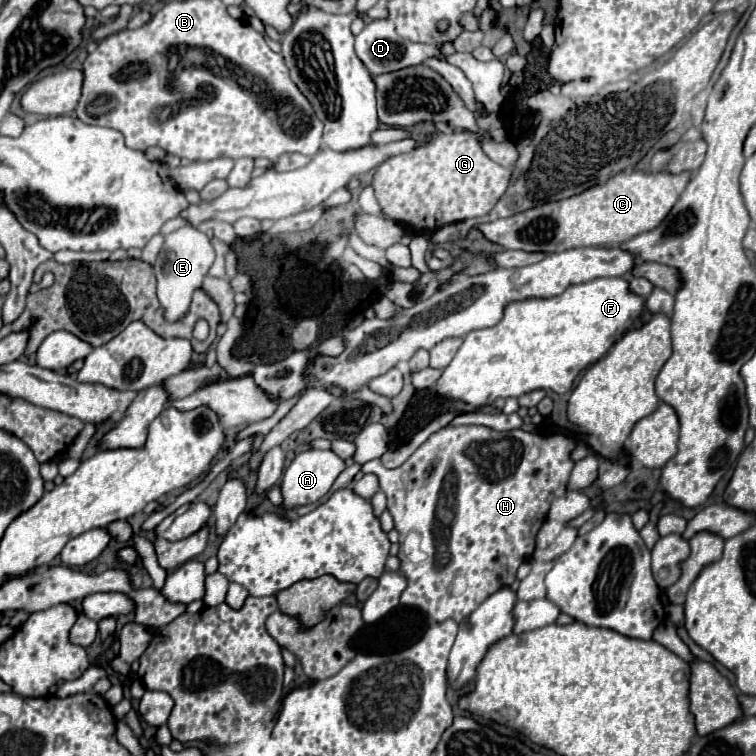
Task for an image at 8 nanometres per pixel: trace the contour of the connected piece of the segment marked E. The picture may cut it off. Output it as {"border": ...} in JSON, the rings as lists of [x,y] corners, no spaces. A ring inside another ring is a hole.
{"border":[[[187,224],[165,236],[163,248],[155,262],[155,274],[157,274],[157,296],[159,296],[161,306],[165,308],[167,320],[177,320],[187,312],[193,290],[201,288],[201,282],[203,282],[209,266],[213,264],[213,260],[215,260],[213,246],[211,246],[207,234],[199,232],[197,228]]]}

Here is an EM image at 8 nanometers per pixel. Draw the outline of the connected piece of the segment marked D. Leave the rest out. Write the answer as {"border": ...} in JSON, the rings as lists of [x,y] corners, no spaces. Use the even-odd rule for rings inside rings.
{"border":[[[371,20],[361,30],[361,34],[355,36],[355,52],[373,76],[385,74],[385,72],[395,72],[395,70],[401,70],[407,66],[417,66],[417,64],[423,64],[429,56],[437,56],[437,50],[431,44],[413,44],[413,42],[401,38],[395,32],[395,26],[391,20]]]}

